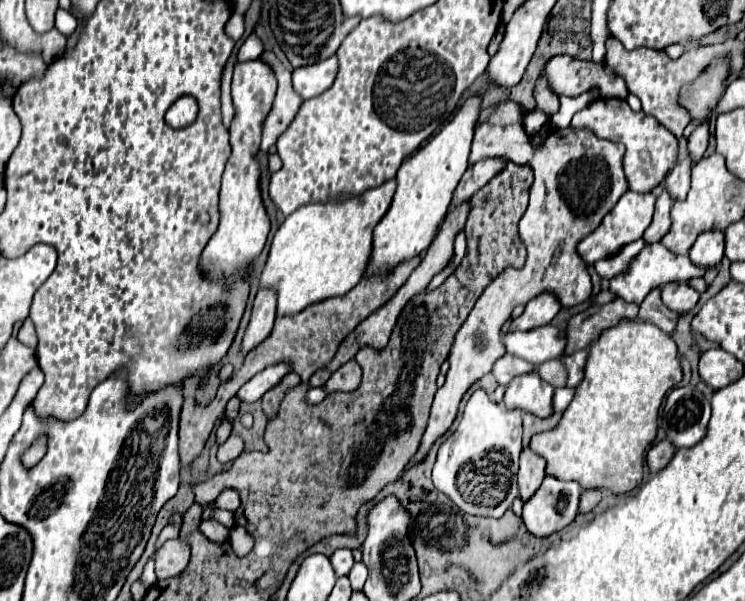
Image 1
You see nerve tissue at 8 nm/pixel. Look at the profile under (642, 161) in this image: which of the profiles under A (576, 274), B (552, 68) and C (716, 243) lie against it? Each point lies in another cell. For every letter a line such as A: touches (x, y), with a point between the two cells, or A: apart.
A: touches (612, 142)
B: touches (613, 98)
C: apart

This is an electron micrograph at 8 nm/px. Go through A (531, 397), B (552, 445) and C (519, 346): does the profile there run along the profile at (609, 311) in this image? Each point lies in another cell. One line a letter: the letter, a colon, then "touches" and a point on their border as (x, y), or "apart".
A: apart
B: touches (611, 328)
C: touches (566, 342)

